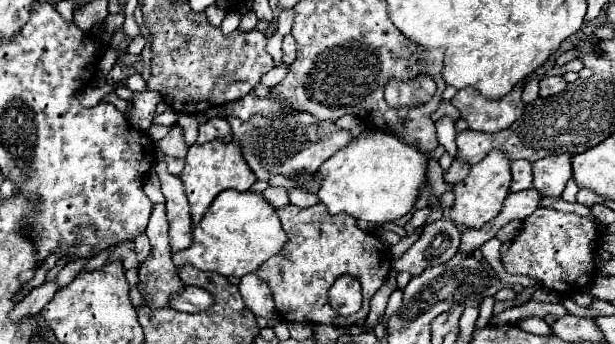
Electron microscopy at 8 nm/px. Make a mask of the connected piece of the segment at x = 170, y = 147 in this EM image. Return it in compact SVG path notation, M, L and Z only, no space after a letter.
M173 125L169 135L161 141L157 141L157 149L161 153L167 153L171 157L177 157L177 159L185 159L187 155L187 145L185 145L185 139L183 139L183 129L179 125Z

